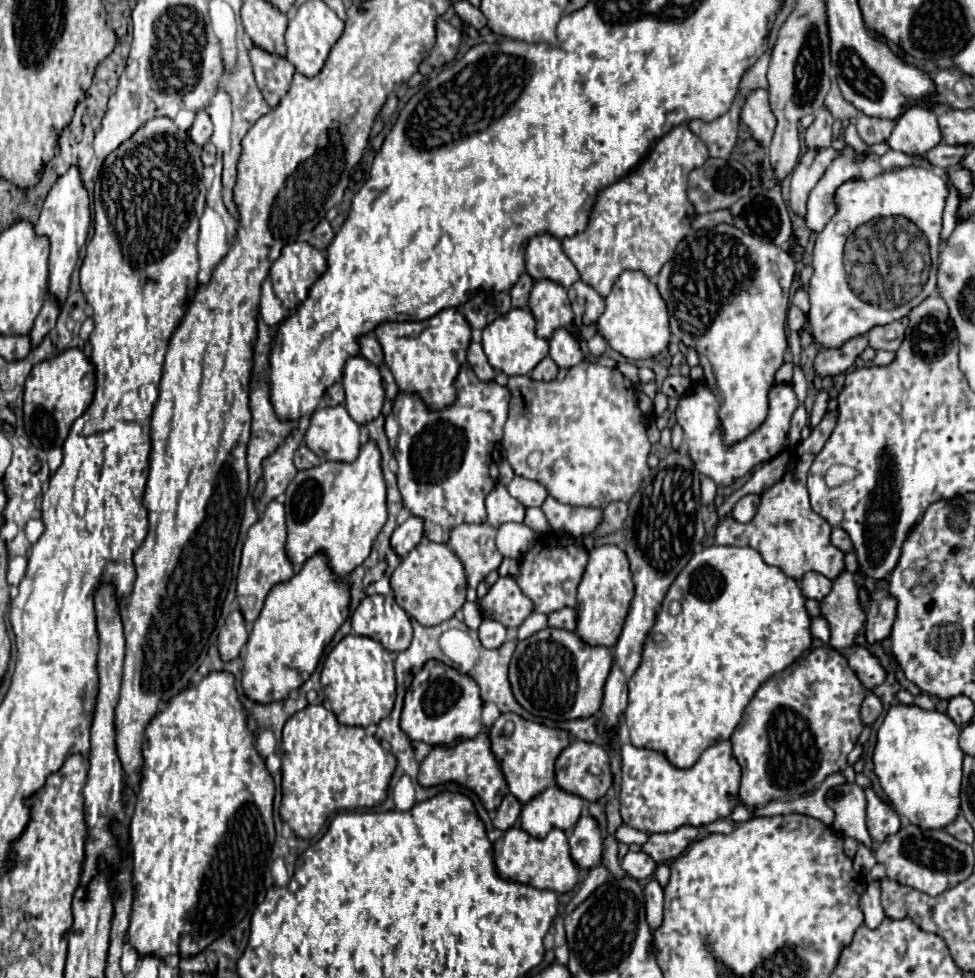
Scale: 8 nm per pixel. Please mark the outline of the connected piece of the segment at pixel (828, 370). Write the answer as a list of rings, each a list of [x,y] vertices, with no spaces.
[[[856,336],[848,340],[840,348],[824,348],[818,352],[814,368],[818,376],[836,376],[852,366],[852,362],[862,354],[862,350],[868,346],[866,336]]]

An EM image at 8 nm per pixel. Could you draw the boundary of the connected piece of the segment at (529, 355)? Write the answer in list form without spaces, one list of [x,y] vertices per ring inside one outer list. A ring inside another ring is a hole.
[[[512,308],[508,314],[498,316],[492,324],[488,324],[482,330],[482,346],[492,368],[506,372],[508,376],[530,374],[534,366],[548,354],[548,340],[536,336],[536,320],[532,312],[524,308]]]

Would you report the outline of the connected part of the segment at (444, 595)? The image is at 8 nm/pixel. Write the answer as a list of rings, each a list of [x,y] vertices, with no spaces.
[[[420,542],[408,552],[390,578],[396,602],[408,612],[410,618],[424,626],[436,626],[454,616],[466,600],[466,574],[458,556],[446,546],[436,542]]]

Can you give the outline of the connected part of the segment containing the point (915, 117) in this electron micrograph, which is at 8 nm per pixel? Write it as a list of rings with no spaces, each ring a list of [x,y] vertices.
[[[908,108],[904,116],[896,122],[888,144],[892,150],[906,154],[926,154],[936,144],[940,144],[940,128],[936,122],[936,112],[930,108]]]

